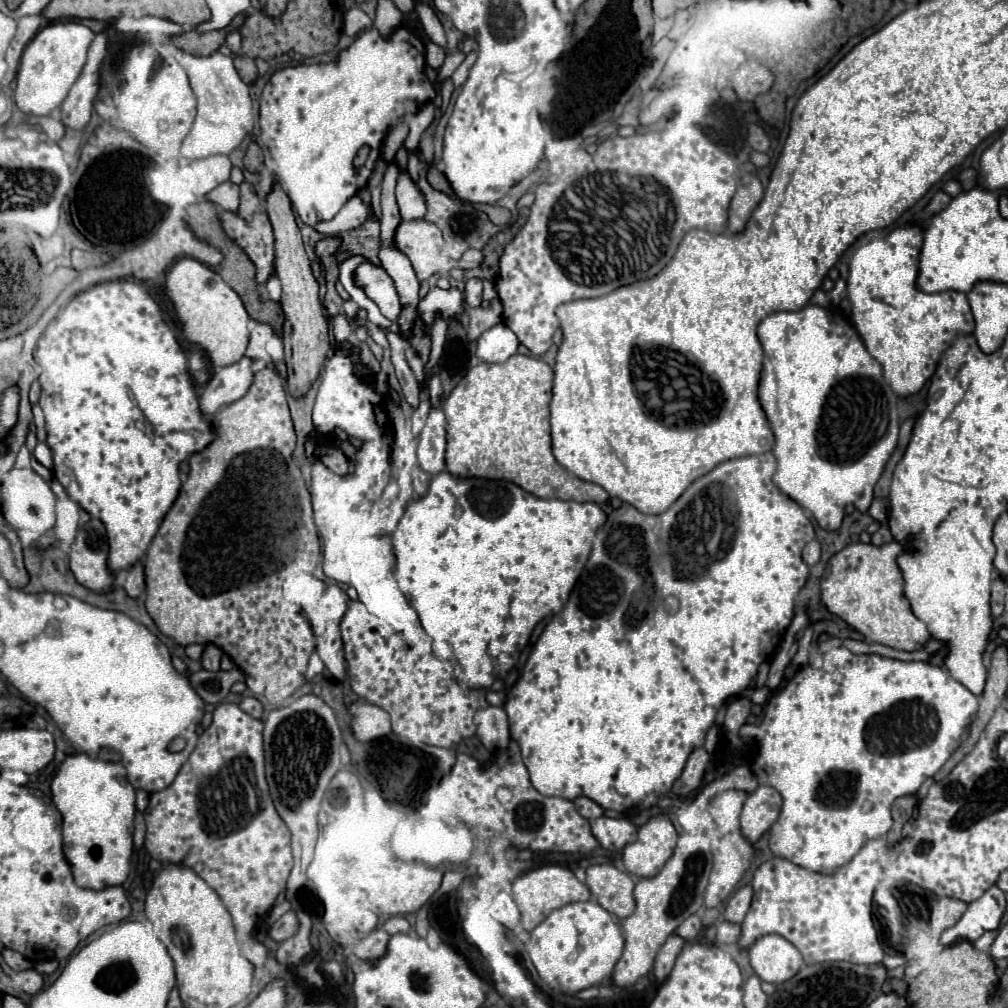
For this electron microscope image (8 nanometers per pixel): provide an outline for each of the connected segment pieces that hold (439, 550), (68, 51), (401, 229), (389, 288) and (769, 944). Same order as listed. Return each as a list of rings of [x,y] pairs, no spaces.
[[[440,472],[440,474],[432,476],[428,494],[424,498],[412,500],[408,504],[402,520],[398,522],[398,526],[392,534],[392,544],[394,544],[394,552],[396,552],[394,578],[398,580],[398,588],[404,594],[408,594],[408,600],[416,608],[424,630],[432,636],[436,656],[446,658],[446,654],[448,654],[450,658],[454,658],[456,664],[460,664],[460,678],[466,682],[466,686],[488,688],[488,686],[492,686],[496,676],[504,678],[516,666],[516,662],[520,658],[518,652],[524,650],[524,646],[528,644],[528,638],[530,638],[534,626],[540,620],[544,620],[546,616],[558,614],[564,608],[564,604],[566,604],[566,600],[568,600],[568,596],[570,596],[570,592],[590,556],[594,536],[604,522],[606,522],[606,514],[594,502],[564,502],[564,500],[556,500],[556,498],[542,500],[542,498],[536,498],[536,496],[524,492],[520,486],[516,486],[512,482],[490,482],[490,480],[480,480],[480,478],[454,478],[448,472]]]
[[[54,22],[42,28],[26,46],[20,60],[14,90],[14,100],[18,108],[30,116],[48,116],[56,108],[60,108],[68,90],[82,72],[82,66],[88,56],[88,46],[92,40],[92,30],[82,22]]]
[[[402,222],[396,230],[396,246],[410,258],[418,280],[428,280],[438,272],[446,274],[456,266],[454,260],[442,256],[442,232],[434,222]]]
[[[366,262],[364,266],[360,266],[360,270],[356,270],[356,278],[360,278],[360,282],[364,282],[366,294],[378,304],[380,312],[388,320],[396,320],[400,314],[400,302],[398,302],[398,294],[394,290],[394,286],[392,286],[392,280],[384,272],[384,268]]]
[[[766,934],[756,938],[748,948],[748,958],[756,976],[772,984],[786,982],[804,964],[800,952],[780,934]]]

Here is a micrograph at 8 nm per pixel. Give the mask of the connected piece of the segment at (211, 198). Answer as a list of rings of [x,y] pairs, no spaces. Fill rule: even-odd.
[[[228,180],[228,182],[218,184],[214,190],[210,190],[204,198],[206,198],[208,202],[216,204],[218,208],[236,212],[236,210],[238,210],[238,192],[240,192],[240,186]]]

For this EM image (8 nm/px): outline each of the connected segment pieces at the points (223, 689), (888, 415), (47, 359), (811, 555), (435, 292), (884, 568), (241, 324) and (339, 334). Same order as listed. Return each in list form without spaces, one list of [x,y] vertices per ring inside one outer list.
[[[198,670],[194,674],[188,676],[190,680],[190,686],[196,690],[196,694],[208,702],[208,704],[218,704],[222,702],[228,692],[230,692],[230,686],[240,680],[240,672],[238,670],[232,670],[232,672],[208,672],[208,670]]]
[[[808,304],[804,306],[802,310],[796,310],[796,312],[772,312],[770,316],[766,316],[760,326],[758,326],[758,338],[762,342],[762,348],[766,352],[766,358],[764,358],[764,370],[762,370],[762,376],[760,376],[760,384],[758,384],[758,400],[764,408],[764,414],[766,414],[766,420],[772,428],[772,434],[774,434],[774,446],[772,446],[772,454],[776,458],[776,472],[772,476],[776,488],[780,490],[780,494],[788,496],[790,500],[794,500],[800,508],[808,510],[816,522],[820,524],[820,528],[824,530],[838,530],[842,520],[844,520],[844,508],[846,504],[854,504],[858,512],[866,514],[872,500],[874,500],[874,484],[878,482],[878,478],[882,476],[884,472],[884,466],[886,462],[890,460],[894,448],[896,448],[896,442],[898,442],[898,412],[896,412],[896,394],[890,390],[888,384],[884,384],[884,374],[882,374],[882,366],[880,362],[876,362],[868,350],[864,348],[856,328],[846,322],[844,316],[840,316],[838,312],[834,310],[828,310],[828,308],[822,308],[822,306],[816,306],[816,304]]]
[[[114,280],[114,282],[102,282],[98,286],[88,288],[86,292],[80,292],[76,298],[70,300],[70,304],[64,308],[60,318],[56,318],[40,338],[34,358],[42,366],[40,374],[40,384],[42,384],[42,396],[40,396],[40,408],[44,410],[46,418],[46,430],[48,430],[48,446],[54,452],[54,476],[56,480],[64,486],[68,492],[70,500],[80,504],[86,512],[90,512],[92,518],[100,518],[106,526],[108,534],[108,568],[118,574],[120,570],[126,570],[134,566],[148,550],[164,514],[172,506],[172,502],[178,496],[180,490],[180,476],[178,476],[178,464],[194,454],[200,452],[204,446],[212,442],[212,430],[204,422],[200,410],[198,410],[198,400],[194,396],[192,384],[190,384],[190,374],[186,368],[186,358],[180,350],[180,344],[176,340],[176,332],[164,322],[160,306],[156,300],[144,290],[144,286],[136,280]]]
[[[818,540],[808,542],[808,544],[804,546],[804,550],[802,550],[802,556],[804,556],[804,562],[806,562],[808,566],[814,566],[814,564],[820,560],[820,542],[818,542]]]
[[[432,288],[432,290],[428,292],[428,296],[420,300],[418,312],[420,312],[420,316],[424,318],[424,322],[426,322],[428,326],[432,326],[434,314],[436,314],[438,310],[442,312],[444,318],[452,318],[452,316],[460,314],[460,312],[464,310],[462,294],[460,294],[456,288],[450,288],[450,290]]]
[[[852,542],[828,560],[820,590],[826,610],[842,618],[868,640],[912,652],[920,650],[930,640],[930,634],[926,624],[910,612],[908,600],[902,592],[902,574],[896,566],[896,556],[902,550],[904,546],[896,542],[882,546]]]
[[[180,258],[166,272],[166,292],[182,322],[182,336],[206,352],[212,368],[222,368],[238,362],[248,346],[248,314],[238,294],[210,268],[194,258]]]
[[[340,312],[334,318],[334,336],[336,336],[336,342],[338,344],[346,344],[350,334],[352,334],[352,330],[350,330],[350,324],[348,324],[348,316],[344,312]]]

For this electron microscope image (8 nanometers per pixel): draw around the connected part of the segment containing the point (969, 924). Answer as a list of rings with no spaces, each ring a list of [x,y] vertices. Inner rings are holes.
[[[998,886],[988,888],[978,900],[970,902],[964,916],[942,934],[942,942],[950,944],[956,938],[978,940],[986,930],[994,930],[1000,924],[1004,908],[1004,892]]]

